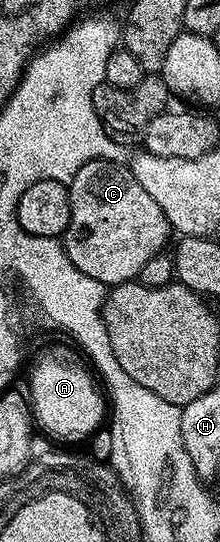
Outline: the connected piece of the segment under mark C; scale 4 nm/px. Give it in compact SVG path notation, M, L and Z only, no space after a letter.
M93 158L79 168L77 176L69 183L69 224L61 236L63 251L69 256L73 268L81 268L85 276L93 276L104 288L120 286L122 282L138 279L141 268L153 260L153 256L168 249L167 237L173 231L161 212L161 204L153 201L153 196L137 184L126 165L118 166L115 160Z

